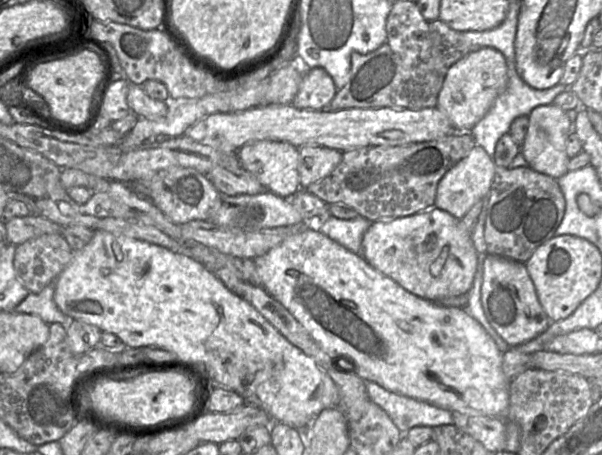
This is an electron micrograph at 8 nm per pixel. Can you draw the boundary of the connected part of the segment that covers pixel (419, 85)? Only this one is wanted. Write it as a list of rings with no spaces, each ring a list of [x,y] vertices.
[[[439,19],[429,22],[429,29],[432,38],[430,57],[417,65],[406,65],[387,43],[366,55],[353,53],[347,84],[337,90],[332,101],[323,110],[384,107],[420,110],[436,107],[447,71],[464,56],[481,47],[471,44],[463,37],[462,32],[451,29]]]

